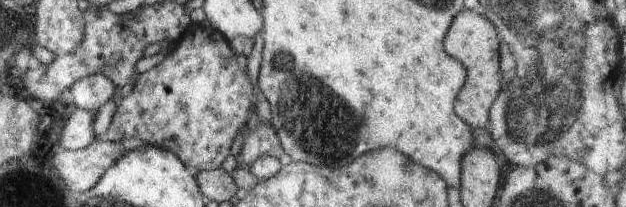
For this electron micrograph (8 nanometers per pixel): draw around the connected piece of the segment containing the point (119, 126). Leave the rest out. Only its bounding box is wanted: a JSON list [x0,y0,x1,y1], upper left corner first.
[104,23,259,171]

